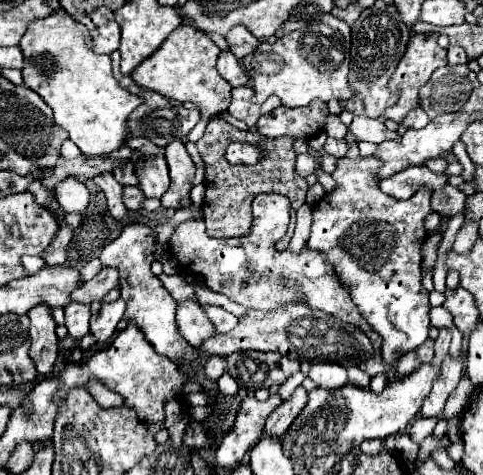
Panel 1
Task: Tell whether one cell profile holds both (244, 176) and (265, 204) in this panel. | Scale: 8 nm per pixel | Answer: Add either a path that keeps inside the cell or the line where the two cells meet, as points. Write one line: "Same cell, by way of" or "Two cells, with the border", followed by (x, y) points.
Two cells, with the border (243, 237), (250, 233), (252, 227), (253, 199), (260, 194), (281, 194), (288, 197), (290, 201), (290, 223), (285, 236), (277, 242)

